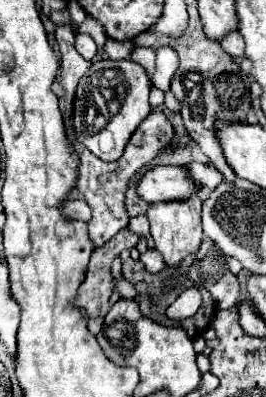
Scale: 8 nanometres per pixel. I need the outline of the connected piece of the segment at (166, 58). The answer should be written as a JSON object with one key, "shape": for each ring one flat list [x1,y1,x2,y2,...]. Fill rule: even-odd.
{"shape":[[160,49,156,51,156,73,152,77,154,87,162,91,170,91,170,79,174,75,174,69,178,67,178,57,172,49]]}

